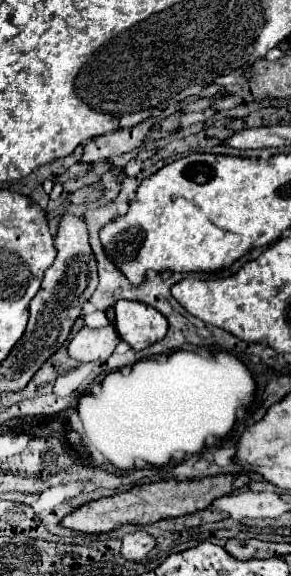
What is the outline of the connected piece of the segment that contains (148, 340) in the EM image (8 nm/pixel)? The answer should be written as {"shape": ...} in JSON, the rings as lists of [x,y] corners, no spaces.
{"shape":[[[118,301],[114,311],[116,331],[136,351],[154,345],[168,333],[166,317],[150,305],[142,305],[138,301]]]}

